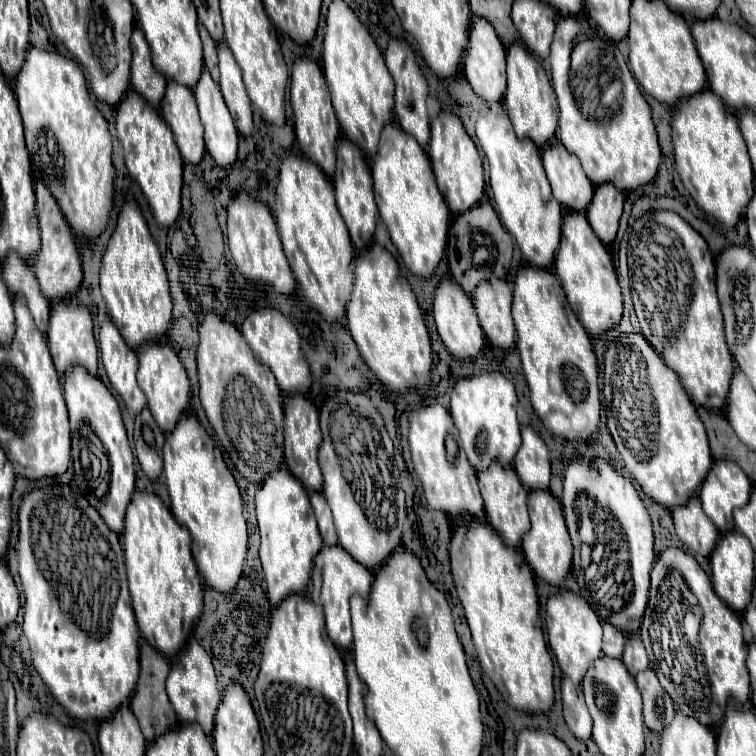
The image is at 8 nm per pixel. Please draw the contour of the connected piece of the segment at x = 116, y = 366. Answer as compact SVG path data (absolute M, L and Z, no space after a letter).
M107 319L99 329L99 349L111 387L119 393L129 413L141 413L147 399L135 379L137 355L123 343L123 337L111 319Z

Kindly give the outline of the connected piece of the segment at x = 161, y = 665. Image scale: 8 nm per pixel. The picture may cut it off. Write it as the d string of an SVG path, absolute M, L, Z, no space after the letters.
M149 643L141 645L141 677L137 683L137 691L131 699L131 711L135 713L139 727L149 743L177 727L177 715L175 715L175 711L171 711L171 703L167 699L167 693L163 691L163 683L167 679L169 669L171 669L169 661L163 659L163 655L159 655L159 651L155 651Z

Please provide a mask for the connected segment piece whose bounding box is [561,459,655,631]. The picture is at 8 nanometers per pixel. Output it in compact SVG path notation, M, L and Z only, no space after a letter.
M593 459L593 465L589 465L587 461L575 461L575 463L571 463L571 465L565 469L561 505L563 513L565 513L565 523L573 544L572 571L577 577L581 589L586 587L584 584L584 577L581 575L581 571L583 570L580 565L582 542L578 532L579 511L577 511L576 507L576 499L579 493L585 493L585 495L587 495L589 499L593 499L599 507L609 509L609 511L615 515L617 523L621 525L621 529L623 529L623 533L625 533L625 539L627 539L627 545L629 545L629 569L631 569L631 577L633 577L633 583L635 583L631 603L627 605L627 615L629 615L629 619L631 619L631 627L635 627L635 631L637 631L637 627L639 627L639 623L641 623L641 617L643 617L643 611L645 611L645 607L647 607L647 597L649 597L649 575L651 575L651 569L653 569L653 563L655 563L653 531L651 531L649 513L647 513L643 501L639 499L639 493L637 493L635 487L631 485L631 481L625 479L621 473L617 473L607 461Z

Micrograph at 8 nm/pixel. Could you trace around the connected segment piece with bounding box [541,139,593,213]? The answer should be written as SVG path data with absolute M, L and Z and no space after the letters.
M551 139L541 159L555 199L567 209L579 213L585 211L591 203L593 183L583 173L579 159L567 153L567 149L557 139Z

